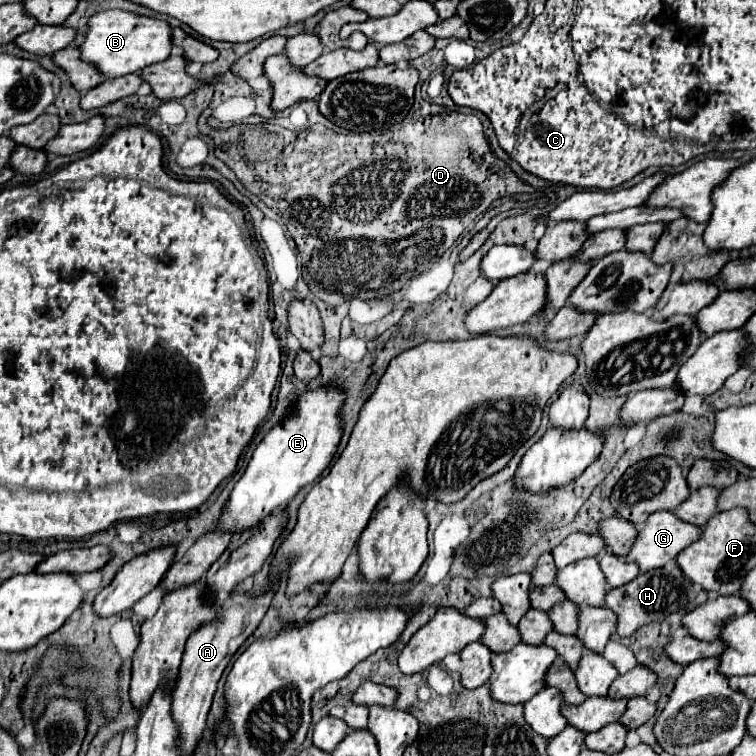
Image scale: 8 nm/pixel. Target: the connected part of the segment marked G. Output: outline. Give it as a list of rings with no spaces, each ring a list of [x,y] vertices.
[[[655,511],[647,521],[645,527],[639,531],[639,537],[633,545],[633,549],[629,551],[629,555],[625,557],[627,561],[635,561],[643,571],[649,569],[657,569],[663,567],[667,561],[675,559],[687,545],[691,545],[693,541],[699,539],[699,533],[703,533],[701,527],[697,525],[687,525],[685,521],[679,521],[679,517],[675,517],[673,511]]]

